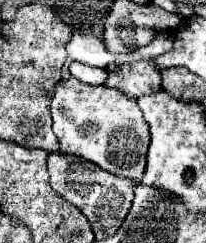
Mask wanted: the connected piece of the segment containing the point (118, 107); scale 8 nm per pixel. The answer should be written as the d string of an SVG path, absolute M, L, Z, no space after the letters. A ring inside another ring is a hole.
M70 76L58 82L50 108L54 134L60 140L62 154L76 154L114 176L132 178L136 182L142 180L150 132L136 100L128 98L122 90L108 86L88 86Z

